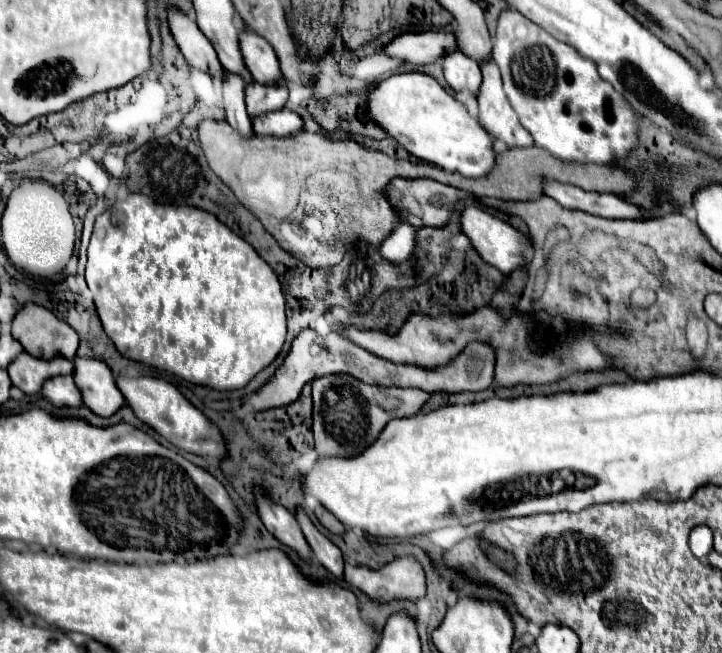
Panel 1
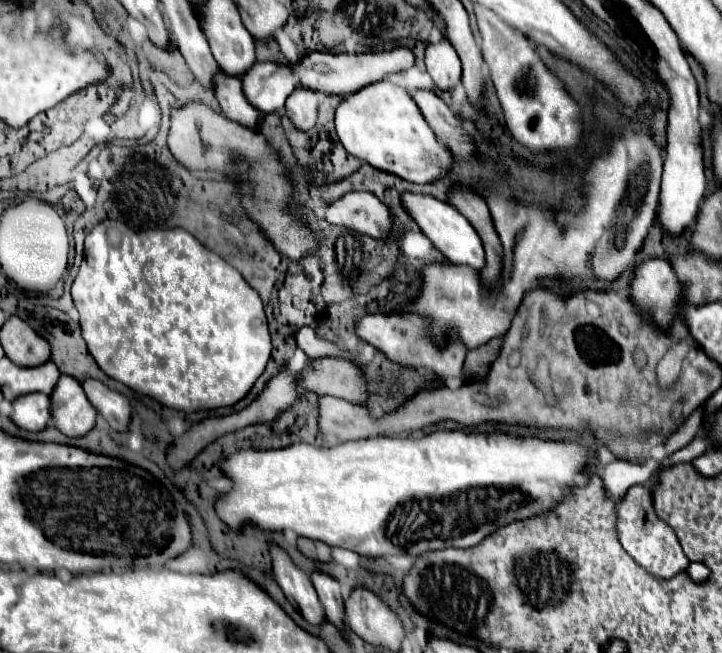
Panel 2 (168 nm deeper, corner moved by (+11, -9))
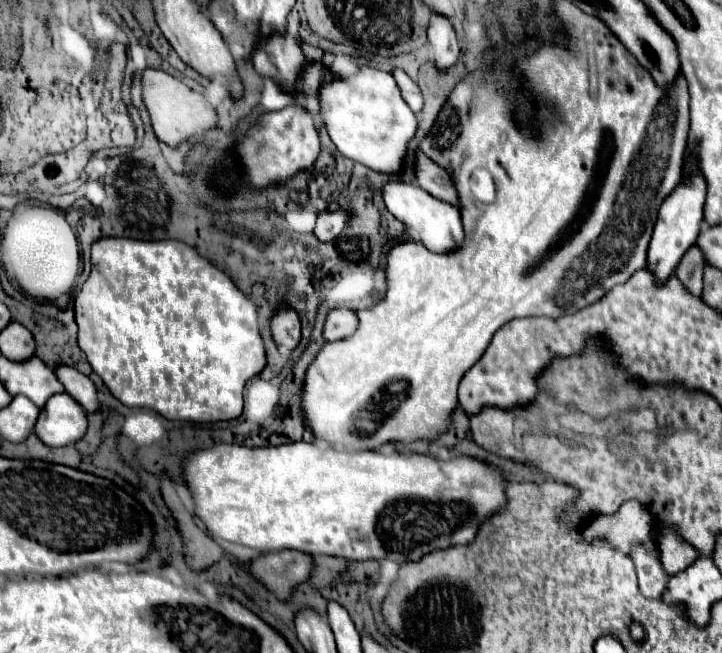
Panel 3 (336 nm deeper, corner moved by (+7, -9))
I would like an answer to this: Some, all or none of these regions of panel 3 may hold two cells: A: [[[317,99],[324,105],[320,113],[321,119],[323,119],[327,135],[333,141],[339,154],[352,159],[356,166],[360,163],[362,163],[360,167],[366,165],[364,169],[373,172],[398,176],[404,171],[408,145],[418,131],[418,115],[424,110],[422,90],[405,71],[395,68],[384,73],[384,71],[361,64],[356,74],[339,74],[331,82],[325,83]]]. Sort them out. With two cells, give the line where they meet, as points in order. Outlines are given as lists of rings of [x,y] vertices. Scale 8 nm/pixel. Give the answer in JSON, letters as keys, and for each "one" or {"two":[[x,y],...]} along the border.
{"A":{"two":[[392,71],[391,73],[395,78],[395,83],[403,100],[417,115]]}}

